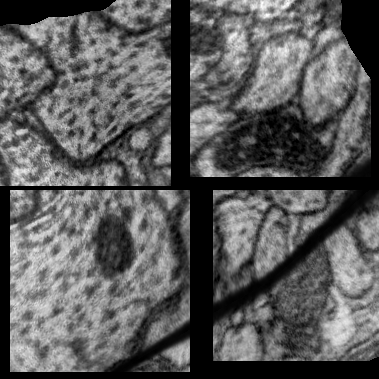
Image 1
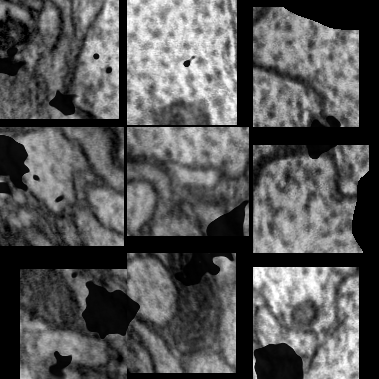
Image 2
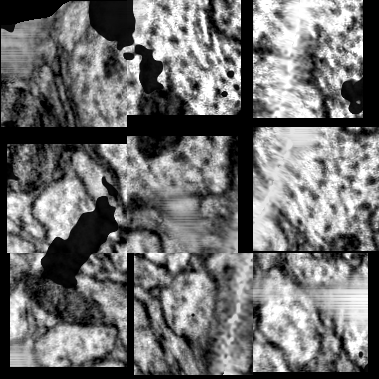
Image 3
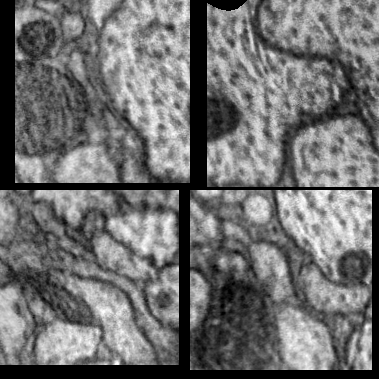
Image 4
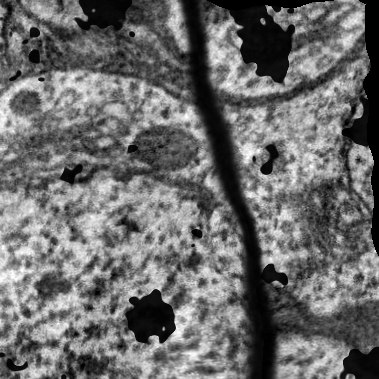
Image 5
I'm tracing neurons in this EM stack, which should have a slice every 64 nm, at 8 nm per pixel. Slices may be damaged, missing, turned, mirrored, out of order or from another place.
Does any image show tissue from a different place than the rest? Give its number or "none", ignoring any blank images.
5

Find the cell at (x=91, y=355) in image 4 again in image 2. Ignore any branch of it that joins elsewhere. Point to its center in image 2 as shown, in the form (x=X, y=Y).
(x=57, y=346)

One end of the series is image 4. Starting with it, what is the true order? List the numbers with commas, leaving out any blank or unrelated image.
4, 3, 1, 2

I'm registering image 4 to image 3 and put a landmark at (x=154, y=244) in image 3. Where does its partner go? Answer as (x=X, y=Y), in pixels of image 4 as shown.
(x=170, y=222)

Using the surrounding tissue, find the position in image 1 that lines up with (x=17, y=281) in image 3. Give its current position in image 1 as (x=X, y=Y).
(x=297, y=330)

